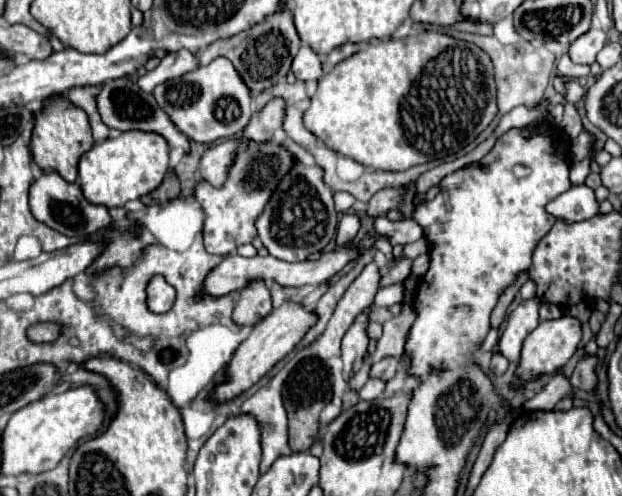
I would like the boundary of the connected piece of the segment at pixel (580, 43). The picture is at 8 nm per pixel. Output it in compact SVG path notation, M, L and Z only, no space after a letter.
M592 28L586 34L582 34L576 42L570 44L568 54L574 64L588 64L590 66L596 60L596 54L604 48L604 44L606 44L604 30Z

